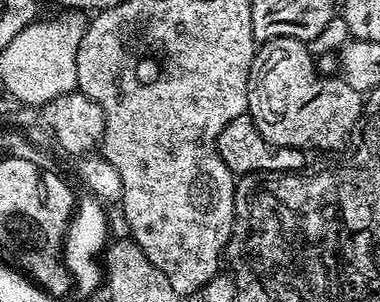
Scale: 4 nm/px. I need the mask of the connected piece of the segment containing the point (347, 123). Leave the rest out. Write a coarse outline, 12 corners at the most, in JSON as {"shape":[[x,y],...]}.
{"shape":[[305,42],[257,48],[248,112],[272,145],[340,149],[362,95]]}

